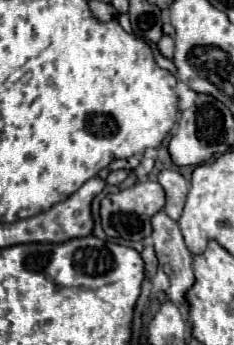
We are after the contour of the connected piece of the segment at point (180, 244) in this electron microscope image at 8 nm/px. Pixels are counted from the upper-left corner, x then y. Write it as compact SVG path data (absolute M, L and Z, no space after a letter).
M165 211L153 215L153 241L155 241L155 255L159 259L161 269L169 277L171 285L165 291L167 297L185 307L185 291L193 285L193 269L191 269L191 253L183 241L177 221L173 221Z

